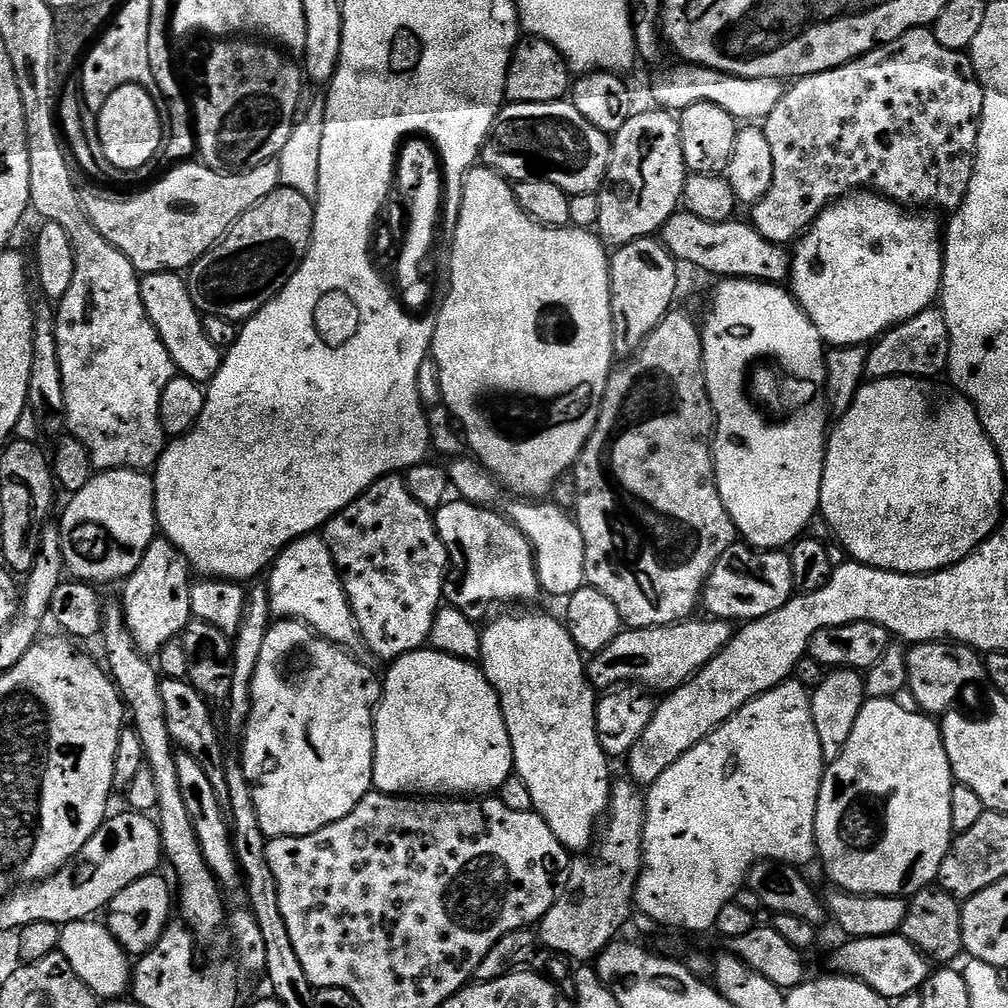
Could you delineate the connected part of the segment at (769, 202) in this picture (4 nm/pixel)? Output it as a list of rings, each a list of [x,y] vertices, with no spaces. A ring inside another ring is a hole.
[[[928,26],[911,28],[898,39],[872,48],[867,54],[851,60],[848,64],[819,72],[813,76],[801,76],[785,91],[782,102],[778,102],[778,106],[774,106],[774,110],[770,110],[770,114],[762,121],[766,142],[770,142],[770,154],[774,154],[774,182],[768,193],[757,204],[751,205],[750,223],[753,228],[758,230],[758,234],[762,234],[762,238],[781,246],[788,246],[799,240],[808,231],[808,228],[832,201],[839,200],[841,196],[847,196],[853,190],[878,192],[905,206],[933,204],[936,208],[955,210],[963,204],[972,181],[972,171],[976,165],[980,120],[983,117],[984,88],[980,85],[980,77],[976,75],[971,55],[955,52],[942,46],[942,42],[938,42],[935,31]]]

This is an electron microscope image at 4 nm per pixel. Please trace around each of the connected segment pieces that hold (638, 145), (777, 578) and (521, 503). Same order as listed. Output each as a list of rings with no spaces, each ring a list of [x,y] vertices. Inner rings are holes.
[[[667,110],[637,111],[611,137],[612,157],[598,193],[598,235],[605,245],[619,246],[659,233],[681,207],[686,169],[680,121]]]
[[[744,546],[741,549],[741,560],[736,557],[735,547],[725,550],[722,558],[718,558],[718,562],[712,565],[712,572],[708,576],[708,582],[702,593],[703,607],[708,607],[713,617],[729,622],[735,621],[735,616],[740,619],[740,622],[762,618],[778,610],[794,595],[787,551],[757,550],[751,546]],[[739,564],[740,576],[736,573],[736,567]]]
[[[528,498],[513,499],[513,504],[506,508],[506,515],[515,524],[526,539],[532,543],[532,551],[536,554],[536,573],[540,579],[540,587],[552,596],[567,598],[573,596],[578,589],[585,587],[584,578],[584,543],[580,527],[575,519],[568,516],[556,504],[533,502]]]

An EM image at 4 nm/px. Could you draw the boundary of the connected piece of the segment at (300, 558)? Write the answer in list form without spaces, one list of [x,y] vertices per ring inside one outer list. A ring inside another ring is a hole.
[[[323,535],[299,536],[281,548],[267,576],[266,587],[273,617],[301,620],[312,631],[341,648],[357,650],[365,647],[364,635],[360,632],[344,583],[340,581],[340,572]]]

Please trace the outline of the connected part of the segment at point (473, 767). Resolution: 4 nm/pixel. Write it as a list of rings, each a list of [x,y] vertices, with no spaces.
[[[421,650],[419,652],[411,652],[405,656],[399,656],[398,659],[391,661],[390,667],[392,668],[388,672],[388,677],[385,675],[382,680],[382,691],[380,694],[380,703],[376,705],[376,711],[374,713],[374,723],[376,729],[374,730],[374,742],[376,743],[376,749],[374,750],[374,766],[372,767],[372,786],[375,791],[385,792],[387,796],[407,796],[409,798],[448,798],[453,794],[496,794],[500,787],[507,782],[508,779],[513,779],[514,765],[512,763],[512,743],[510,742],[510,734],[506,730],[506,722],[504,721],[504,715],[502,714],[502,706],[500,705],[500,699],[494,689],[492,689],[492,683],[489,682],[484,676],[483,671],[473,661],[463,660],[462,658],[456,658],[450,654],[442,654],[435,650]]]

